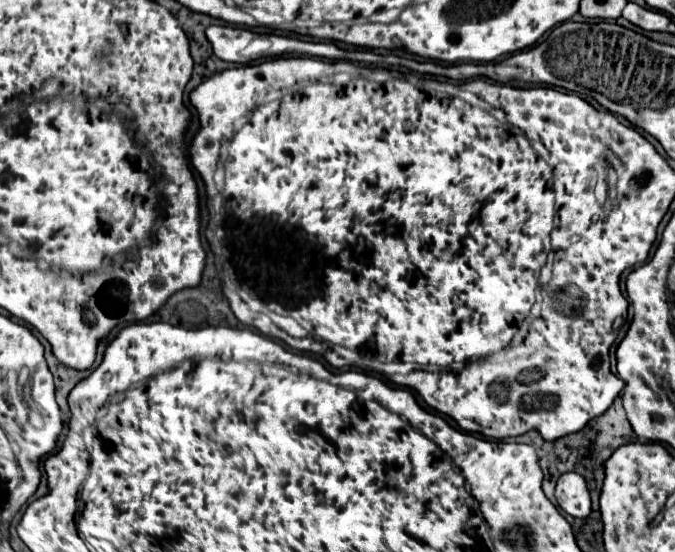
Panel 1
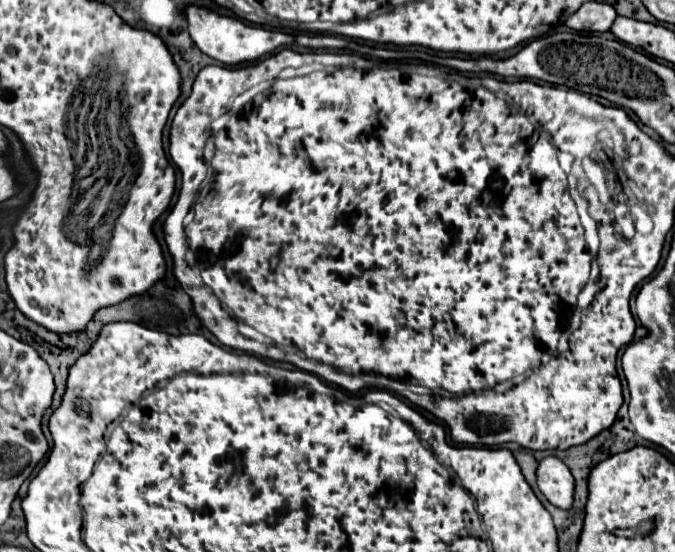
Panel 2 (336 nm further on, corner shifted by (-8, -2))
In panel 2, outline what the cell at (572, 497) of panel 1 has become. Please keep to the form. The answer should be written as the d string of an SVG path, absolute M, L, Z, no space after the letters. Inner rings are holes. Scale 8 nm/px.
M545 457L537 469L537 485L551 505L559 509L571 509L575 479L569 467L557 457Z

